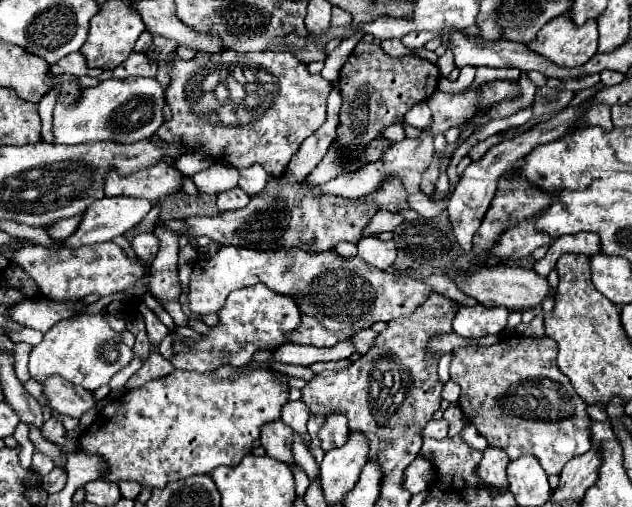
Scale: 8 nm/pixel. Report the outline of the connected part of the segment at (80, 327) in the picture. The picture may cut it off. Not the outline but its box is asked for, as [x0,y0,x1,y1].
[29,314,133,392]

